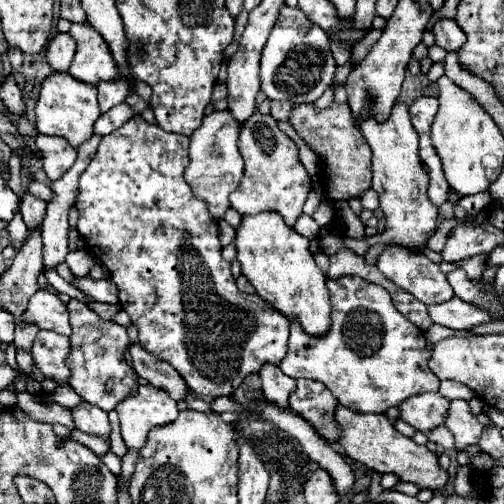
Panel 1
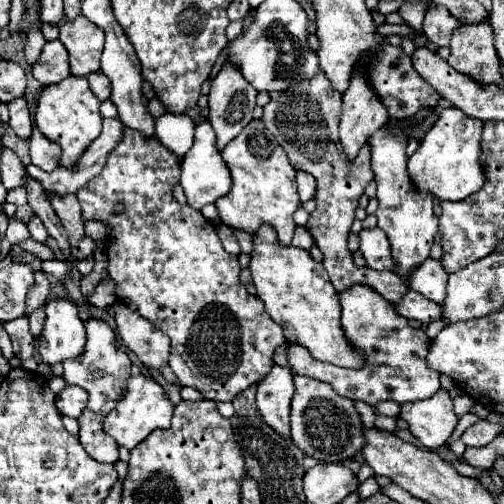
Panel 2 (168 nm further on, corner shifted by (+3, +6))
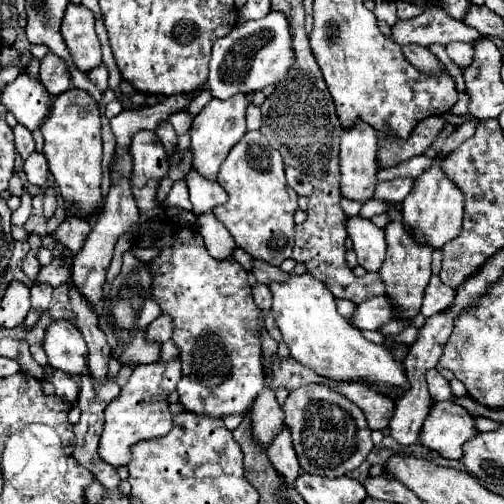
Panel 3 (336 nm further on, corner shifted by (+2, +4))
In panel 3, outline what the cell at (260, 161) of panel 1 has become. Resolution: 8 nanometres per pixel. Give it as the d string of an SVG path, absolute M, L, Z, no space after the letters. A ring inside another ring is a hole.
M258 130L246 132L222 162L218 182L230 198L212 212L232 234L236 246L244 248L252 258L262 258L272 266L280 266L290 258L294 248L294 212L298 210L298 194L286 182L282 154L272 148Z

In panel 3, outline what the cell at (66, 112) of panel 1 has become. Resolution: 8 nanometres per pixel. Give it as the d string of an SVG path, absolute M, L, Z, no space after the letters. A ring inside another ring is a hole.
M70 88L50 102L50 114L40 126L44 134L44 154L66 204L74 202L80 216L90 216L100 204L102 186L102 114L96 100L86 90Z

